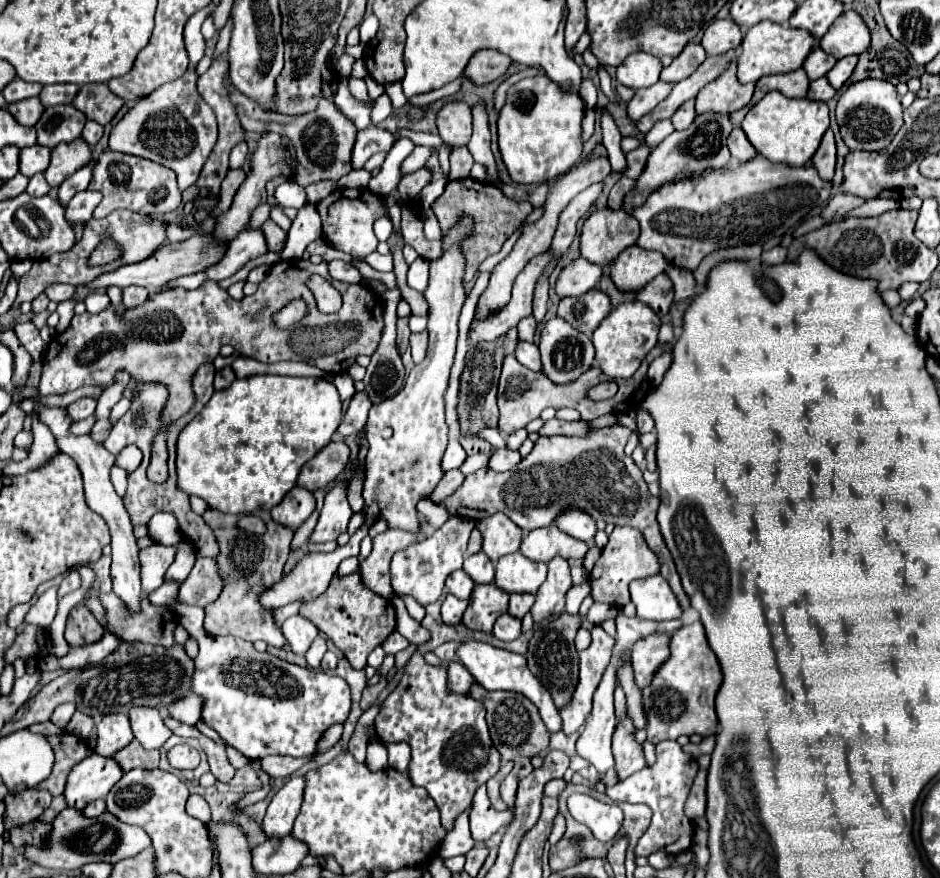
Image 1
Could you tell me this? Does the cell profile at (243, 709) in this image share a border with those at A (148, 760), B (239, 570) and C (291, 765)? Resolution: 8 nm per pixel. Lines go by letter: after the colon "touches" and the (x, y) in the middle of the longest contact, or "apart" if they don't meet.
A: apart
B: touches (221, 635)
C: touches (286, 755)

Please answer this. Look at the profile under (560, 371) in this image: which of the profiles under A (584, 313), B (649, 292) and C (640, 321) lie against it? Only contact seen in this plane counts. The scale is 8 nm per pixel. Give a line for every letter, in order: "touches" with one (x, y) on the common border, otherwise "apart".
A: touches (572, 326)
B: apart
C: touches (594, 350)

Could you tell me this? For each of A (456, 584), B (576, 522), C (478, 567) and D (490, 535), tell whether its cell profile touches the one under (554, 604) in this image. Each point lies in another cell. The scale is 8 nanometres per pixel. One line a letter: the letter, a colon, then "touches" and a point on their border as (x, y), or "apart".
A: apart
B: apart
C: apart
D: apart

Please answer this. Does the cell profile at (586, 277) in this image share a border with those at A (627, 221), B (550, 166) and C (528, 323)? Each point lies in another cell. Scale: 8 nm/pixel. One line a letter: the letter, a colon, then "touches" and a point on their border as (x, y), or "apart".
A: touches (592, 263)
B: apart
C: apart

